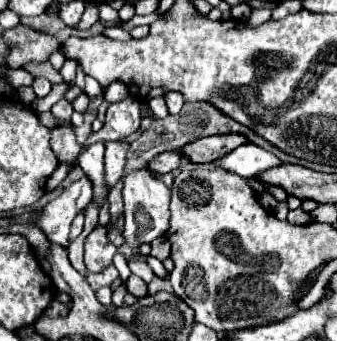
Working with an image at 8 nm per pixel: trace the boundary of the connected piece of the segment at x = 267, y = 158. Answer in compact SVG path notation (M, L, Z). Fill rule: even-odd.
M240 145L234 151L230 151L228 155L216 159L216 167L236 173L244 179L254 177L258 171L266 171L266 167L274 167L276 163L282 163L276 155L264 151L262 147L256 145Z

